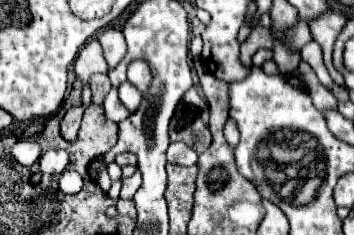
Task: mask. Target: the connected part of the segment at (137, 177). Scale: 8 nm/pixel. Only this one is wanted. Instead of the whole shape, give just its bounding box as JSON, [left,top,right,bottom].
[120,169,142,199]

